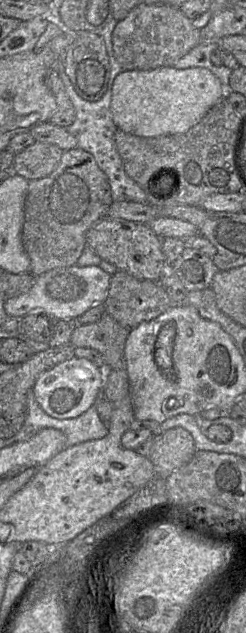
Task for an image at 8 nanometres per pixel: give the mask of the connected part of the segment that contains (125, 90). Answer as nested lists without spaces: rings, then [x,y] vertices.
[[[158,67],[151,70],[125,70],[115,79],[111,113],[117,127],[128,134],[144,138],[187,132],[219,101],[226,89],[208,69]]]

